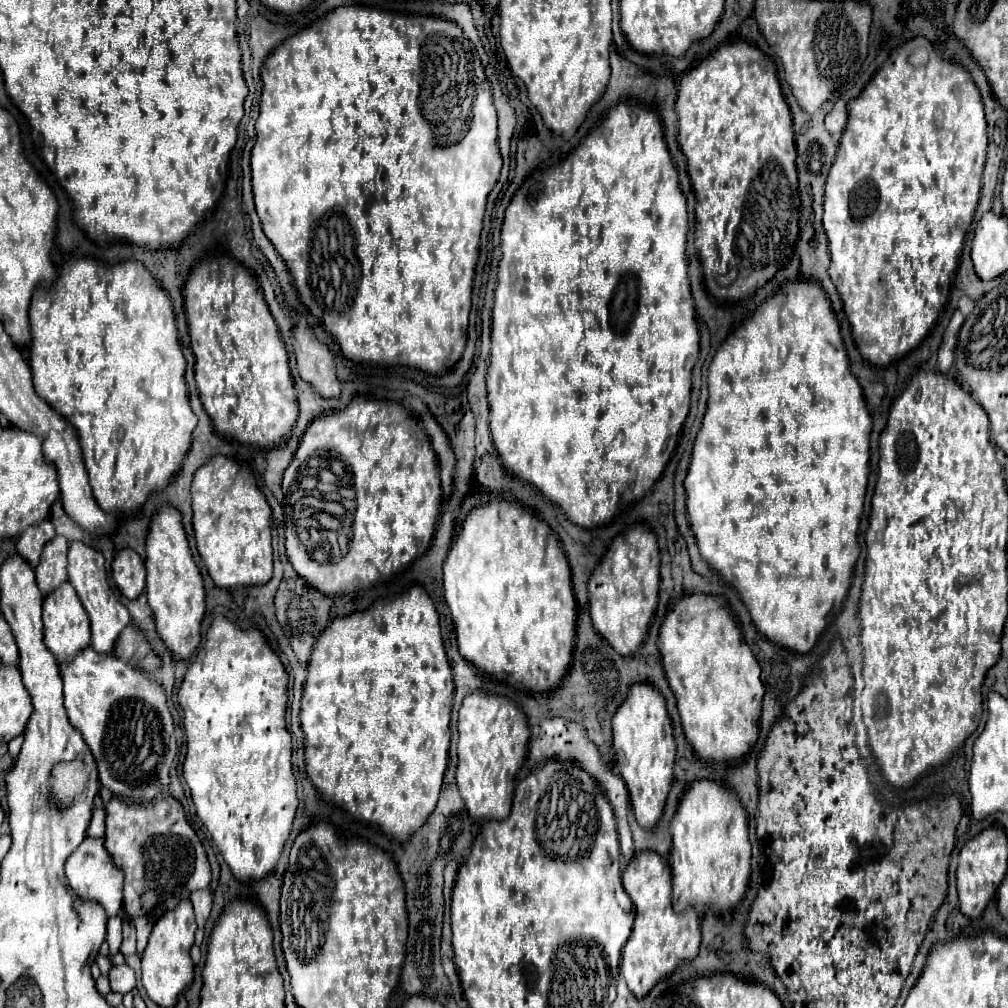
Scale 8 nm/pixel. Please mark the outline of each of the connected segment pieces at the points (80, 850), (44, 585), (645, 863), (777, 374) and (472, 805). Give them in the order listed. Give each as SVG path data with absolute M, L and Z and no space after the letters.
M86 837L76 847L76 851L68 857L66 877L68 877L68 883L70 883L72 891L76 893L76 897L80 897L84 901L96 901L98 905L104 907L104 911L106 911L108 917L116 917L122 911L124 873L120 869L116 869L114 863L112 863L112 859L108 857L108 853L104 849L104 839Z
M54 537L50 543L46 543L44 553L42 553L42 561L40 565L34 569L36 579L38 579L38 587L42 591L42 595L50 595L52 591L56 591L62 583L68 581L68 541L64 537Z
M646 851L636 855L624 869L622 883L636 909L632 935L622 951L622 975L634 997L642 999L658 981L674 973L682 961L692 961L698 955L700 915L696 909L688 909L682 915L674 913L670 901L670 867L656 853Z
M798 279L780 287L780 291L774 297L762 303L754 311L754 315L748 317L746 323L738 327L724 341L724 345L718 349L710 365L708 409L692 449L692 461L684 481L686 495L688 495L686 511L688 511L690 527L694 531L702 559L714 571L718 571L726 579L726 583L730 583L736 589L746 609L750 611L752 623L756 625L758 633L768 637L768 641L780 643L782 647L788 647L800 655L812 651L820 633L828 627L830 613L840 611L848 597L850 579L854 573L856 559L860 555L858 527L860 527L866 483L868 483L870 433L872 433L872 417L870 417L870 411L866 409L862 387L858 385L858 379L850 373L850 365L848 365L848 357L846 357L846 349L840 337L836 317L832 313L832 307L824 289L820 289L816 281Z
M476 691L464 697L458 719L458 767L456 783L468 813L478 819L504 819L512 809L514 779L524 765L528 745L526 715L506 697Z

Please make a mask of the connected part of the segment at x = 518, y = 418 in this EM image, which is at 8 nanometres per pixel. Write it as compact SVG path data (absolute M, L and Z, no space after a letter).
M618 103L600 123L594 135L588 135L562 163L548 171L532 173L514 193L502 225L502 261L498 267L498 287L492 309L492 351L486 373L490 433L508 469L514 477L534 485L544 499L558 505L570 523L594 529L610 523L618 505L625 507L642 499L660 479L666 463L682 433L682 423L690 411L692 367L700 351L700 333L694 315L694 301L686 263L688 213L686 197L678 185L678 171L672 163L662 137L658 115L650 107Z

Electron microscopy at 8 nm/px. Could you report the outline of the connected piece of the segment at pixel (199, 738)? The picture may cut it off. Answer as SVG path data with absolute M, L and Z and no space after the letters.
M218 617L218 619L214 619L214 623L208 631L204 647L196 653L196 659L190 663L190 667L186 671L186 677L184 677L184 683L180 687L180 693L178 693L180 707L182 707L182 713L184 713L186 747L188 747L186 759L184 759L184 779L190 787L192 801L194 801L198 817L202 819L206 829L210 831L214 843L218 845L218 849L220 849L224 861L228 863L228 867L232 869L234 877L242 883L258 881L262 877L268 877L276 869L276 865L280 861L280 855L282 855L282 849L286 845L286 839L292 831L292 821L294 821L296 807L298 807L296 779L294 779L294 773L292 773L292 745L290 745L290 733L286 729L286 701L288 701L286 689L288 689L288 673L286 673L284 665L280 663L278 655L270 649L268 641L262 637L262 633L258 629L238 629L228 619Z

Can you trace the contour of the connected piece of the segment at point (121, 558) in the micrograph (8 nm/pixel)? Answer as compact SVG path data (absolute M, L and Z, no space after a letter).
M132 549L118 551L112 563L112 579L122 595L126 595L128 599L136 599L146 587L144 559Z

